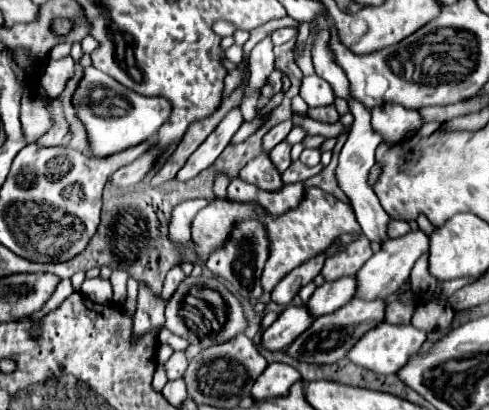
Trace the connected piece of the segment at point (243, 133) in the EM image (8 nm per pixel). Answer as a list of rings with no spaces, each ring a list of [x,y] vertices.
[[[257,114],[252,122],[243,122],[238,131],[232,137],[231,142],[233,144],[240,143],[250,137],[255,133],[261,126],[262,122],[265,120],[265,116],[262,114]]]

